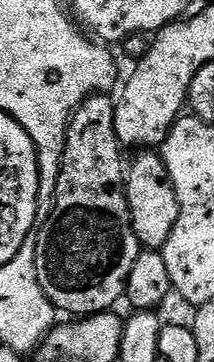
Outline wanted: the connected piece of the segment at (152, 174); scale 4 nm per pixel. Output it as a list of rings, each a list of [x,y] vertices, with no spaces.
[[[142,151],[137,154],[134,162],[129,162],[125,174],[126,198],[130,208],[130,222],[139,246],[146,251],[160,251],[168,243],[172,231],[178,222],[180,207],[174,185],[168,175],[168,167],[157,152]]]

